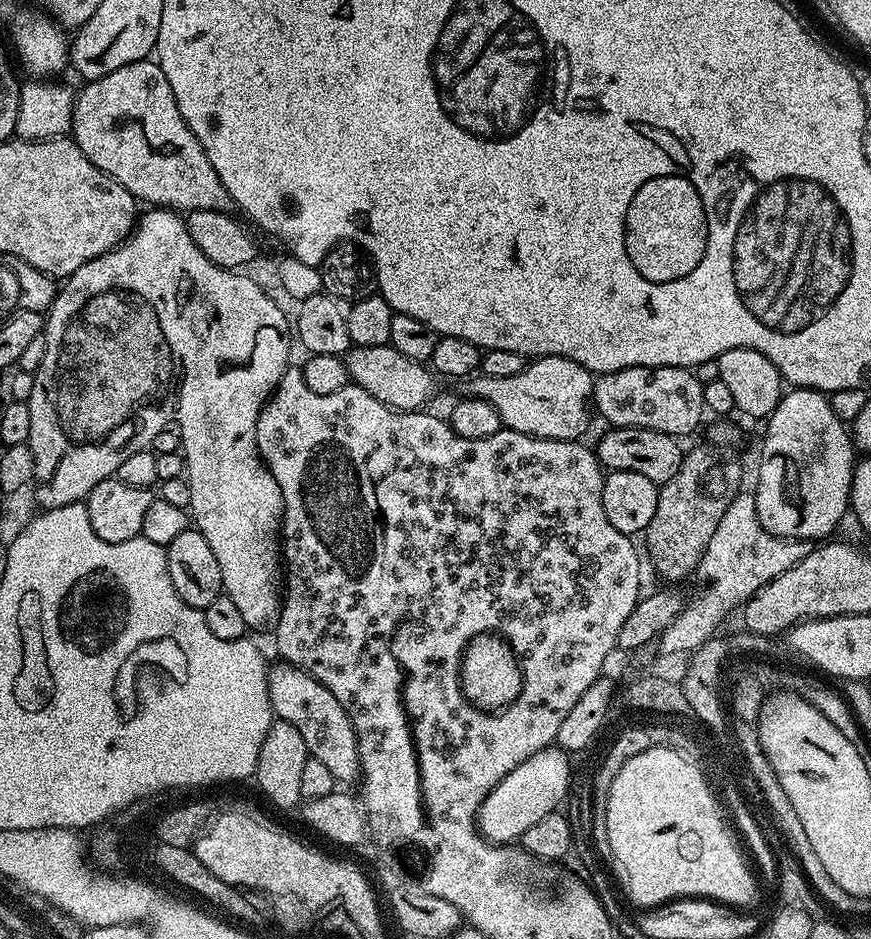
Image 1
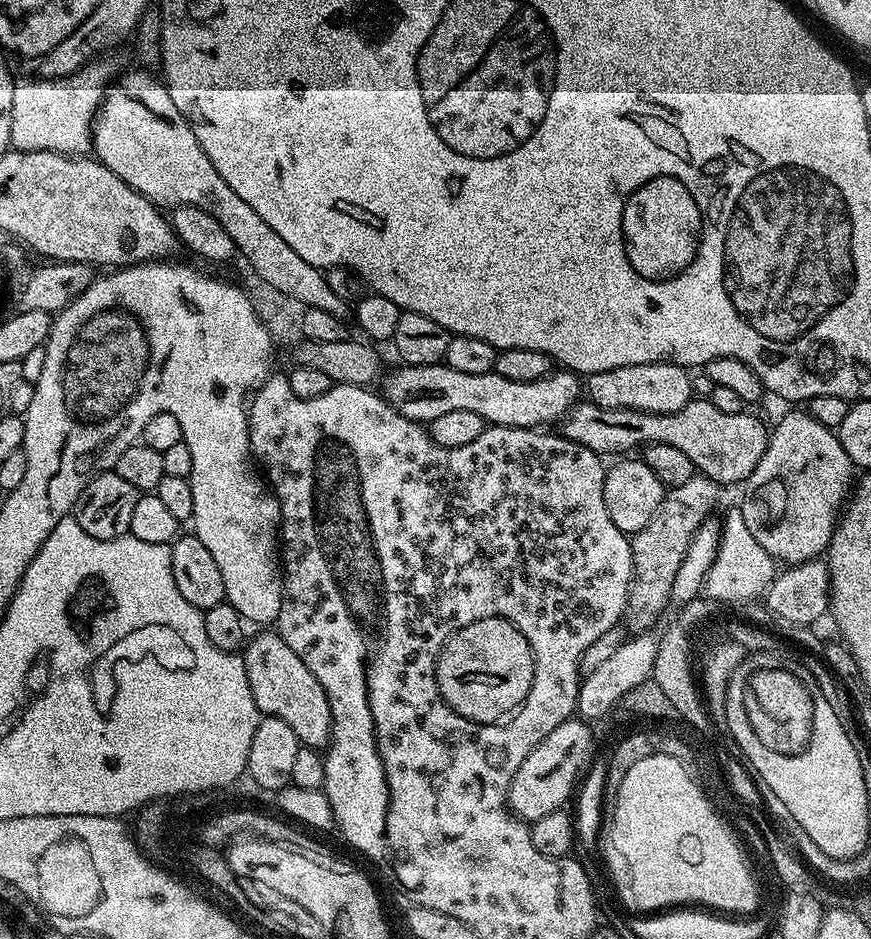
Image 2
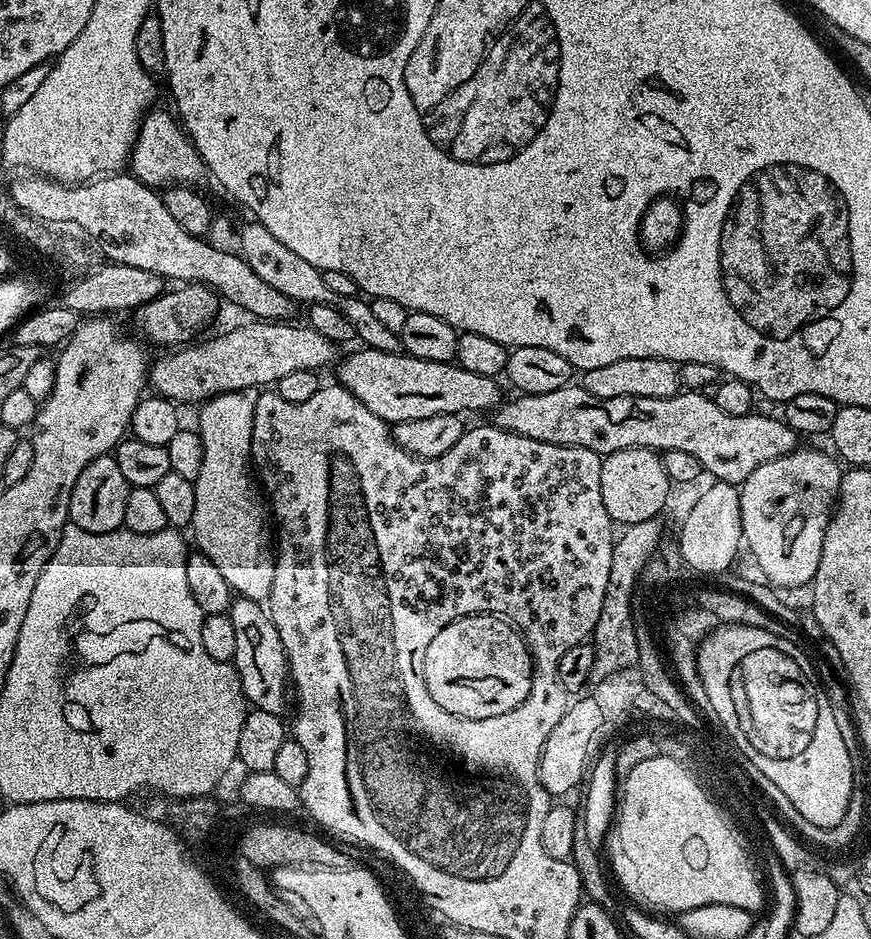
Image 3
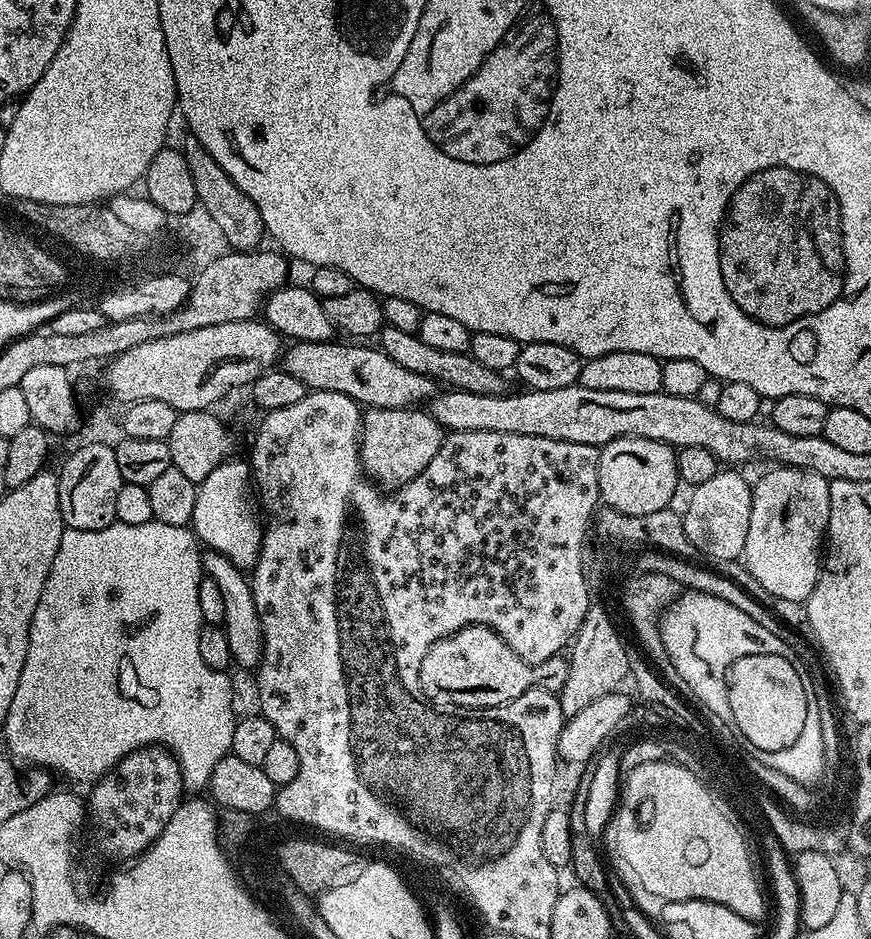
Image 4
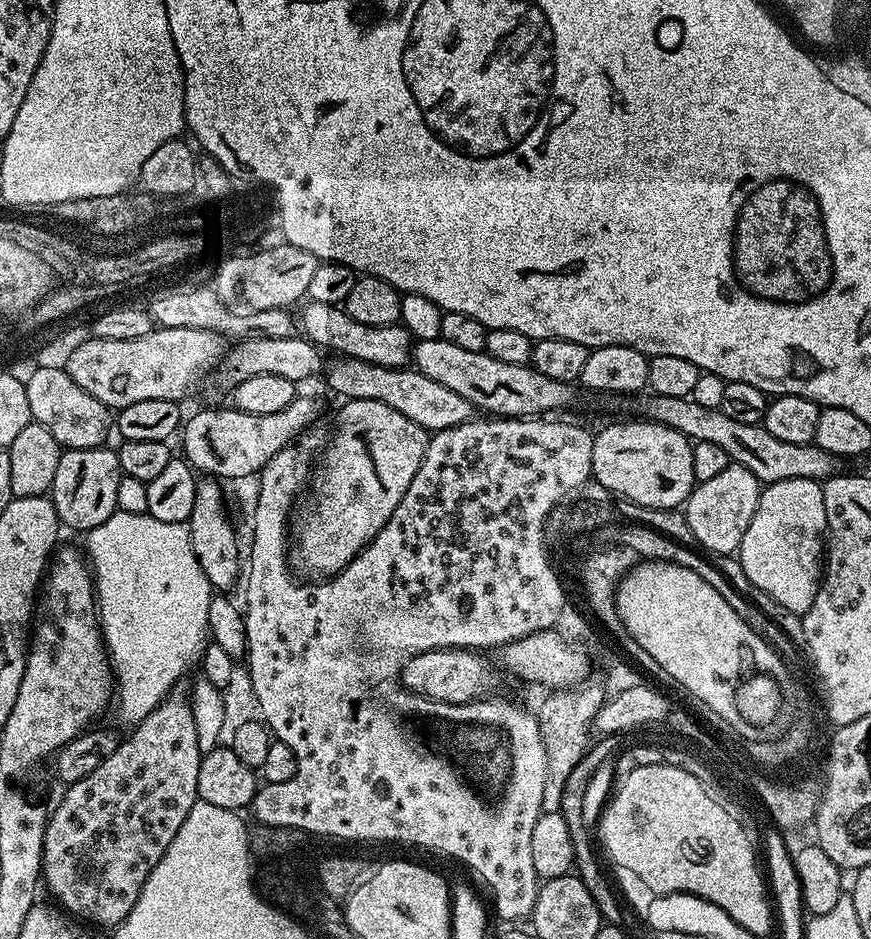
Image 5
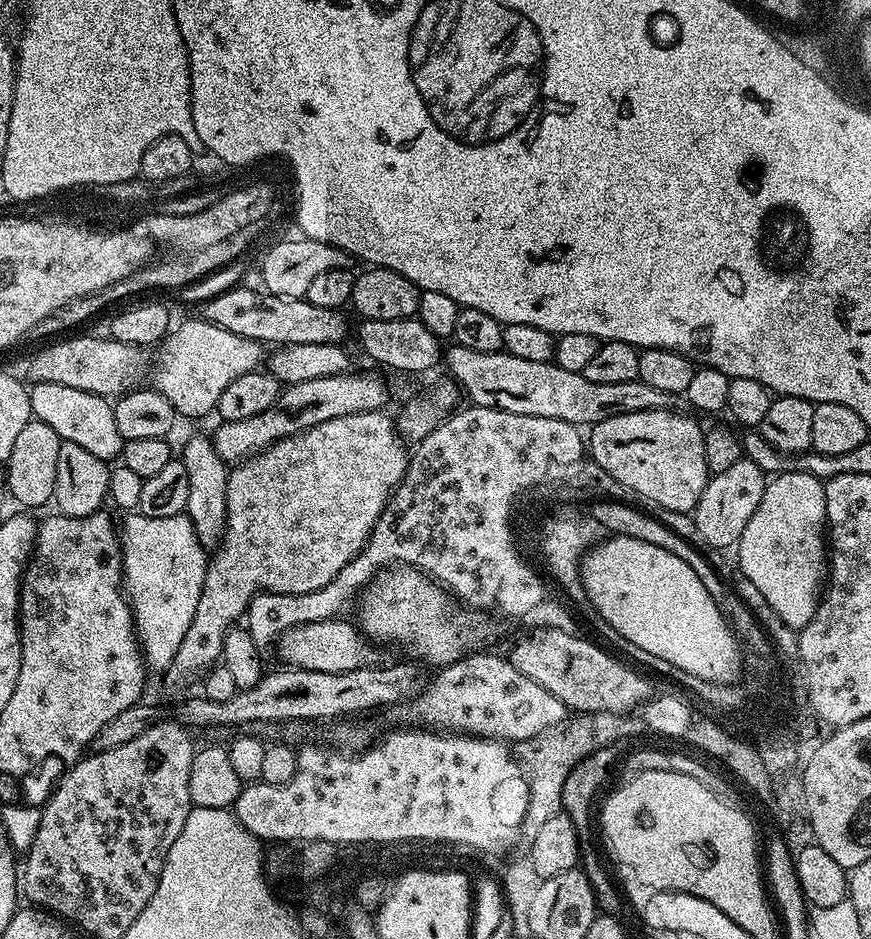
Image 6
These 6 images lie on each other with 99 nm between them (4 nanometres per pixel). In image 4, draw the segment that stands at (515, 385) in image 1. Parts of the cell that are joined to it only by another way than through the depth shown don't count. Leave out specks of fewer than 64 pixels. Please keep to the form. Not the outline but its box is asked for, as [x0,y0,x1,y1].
[282,339,437,409]

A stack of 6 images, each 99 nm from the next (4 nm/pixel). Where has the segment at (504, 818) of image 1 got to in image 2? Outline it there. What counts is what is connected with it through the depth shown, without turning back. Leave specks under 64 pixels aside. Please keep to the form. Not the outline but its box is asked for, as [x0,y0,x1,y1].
[508,718,589,822]

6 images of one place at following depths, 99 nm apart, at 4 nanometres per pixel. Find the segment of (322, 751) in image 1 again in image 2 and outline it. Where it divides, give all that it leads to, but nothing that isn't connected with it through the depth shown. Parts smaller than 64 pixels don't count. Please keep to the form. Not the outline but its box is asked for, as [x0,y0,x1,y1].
[242,630,332,749]

